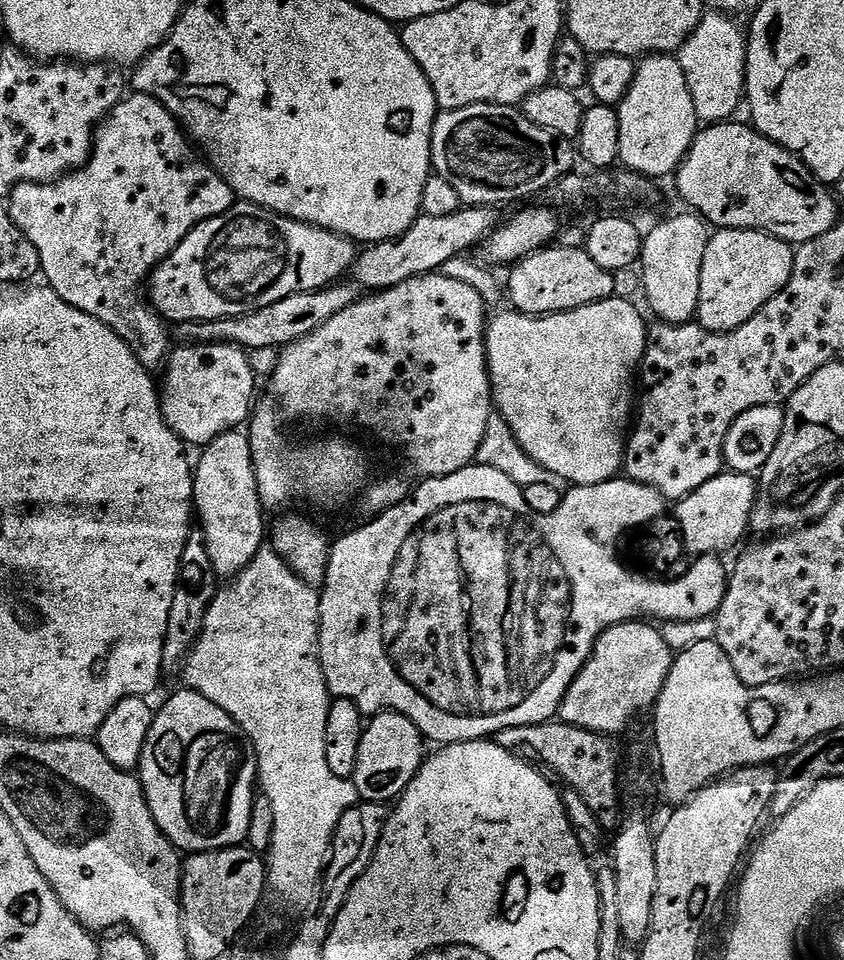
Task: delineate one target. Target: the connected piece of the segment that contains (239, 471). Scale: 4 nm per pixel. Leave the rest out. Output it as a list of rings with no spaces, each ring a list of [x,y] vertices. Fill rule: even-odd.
[[[233,430],[214,438],[214,442],[203,445],[200,461],[194,464],[192,478],[192,495],[194,497],[194,512],[198,517],[199,527],[204,533],[204,545],[210,554],[210,562],[214,566],[217,577],[234,578],[258,555],[266,544],[266,524],[264,515],[266,509],[260,503],[256,471],[252,461],[252,447],[248,436],[240,430]]]

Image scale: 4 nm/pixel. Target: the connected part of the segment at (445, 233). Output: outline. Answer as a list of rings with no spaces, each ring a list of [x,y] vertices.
[[[462,206],[446,218],[434,218],[423,214],[401,236],[383,240],[380,244],[367,245],[357,255],[356,263],[350,269],[350,276],[361,289],[373,293],[384,292],[387,288],[398,286],[410,278],[431,276],[439,273],[443,264],[451,262],[455,256],[468,251],[474,244],[481,245],[483,240],[501,223],[497,209],[492,206]]]

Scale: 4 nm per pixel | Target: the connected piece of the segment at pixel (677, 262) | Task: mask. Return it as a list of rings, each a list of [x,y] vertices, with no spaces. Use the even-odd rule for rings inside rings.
[[[687,215],[672,216],[646,232],[644,250],[638,261],[642,269],[642,296],[648,299],[655,319],[665,324],[689,323],[695,317],[700,301],[702,258],[706,254],[710,232],[699,215]]]

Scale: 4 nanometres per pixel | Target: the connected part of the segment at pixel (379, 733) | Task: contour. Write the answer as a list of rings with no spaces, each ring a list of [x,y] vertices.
[[[391,710],[375,713],[367,721],[362,742],[358,746],[358,766],[351,779],[356,785],[357,797],[370,804],[383,805],[399,798],[426,759],[424,744],[426,738],[418,726],[410,722],[410,718]]]

